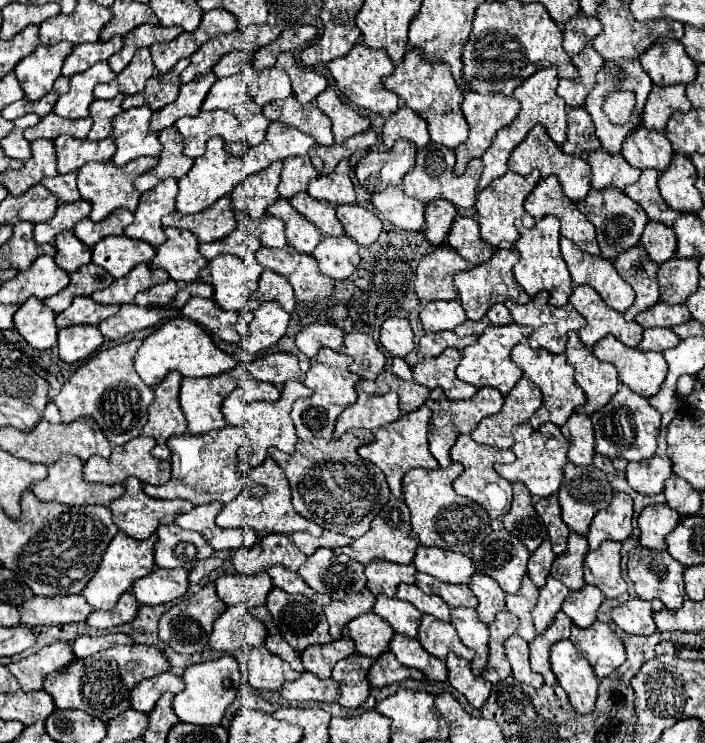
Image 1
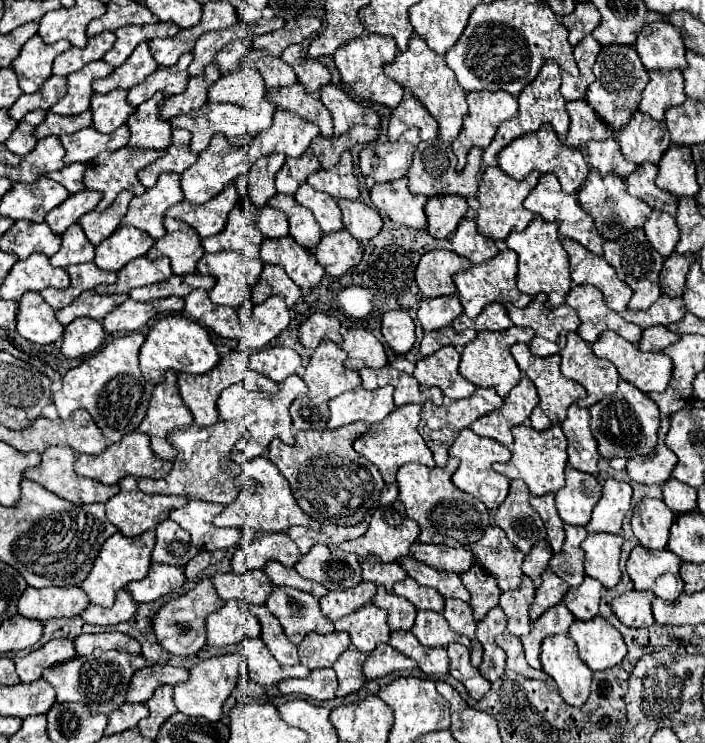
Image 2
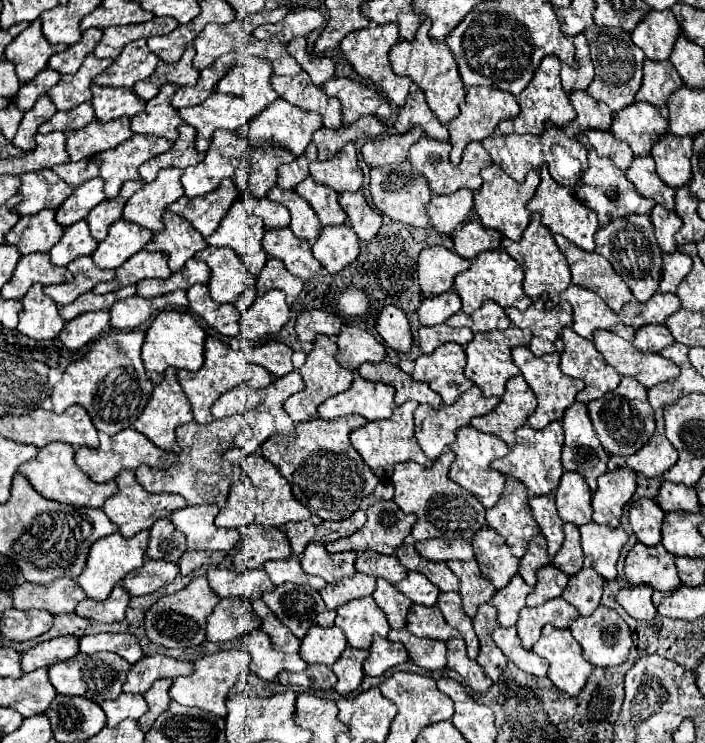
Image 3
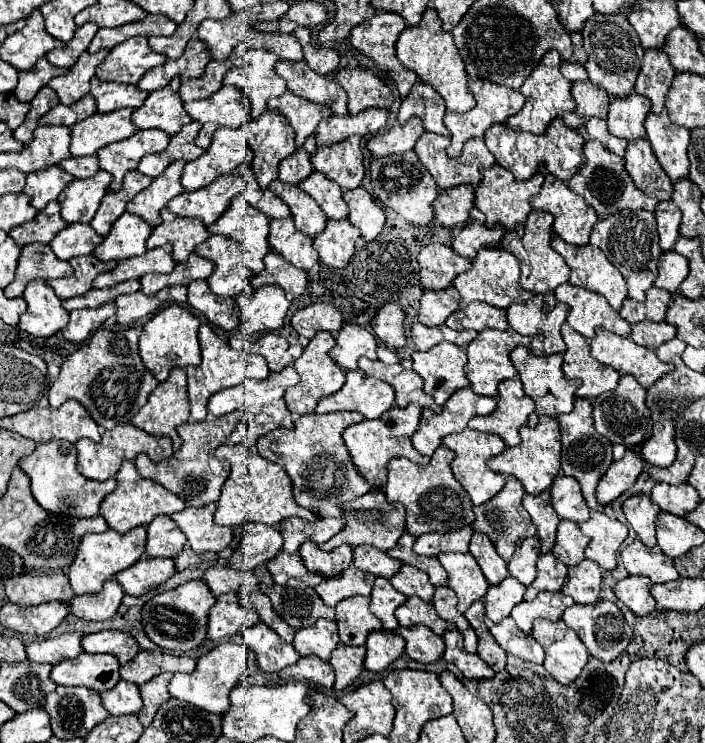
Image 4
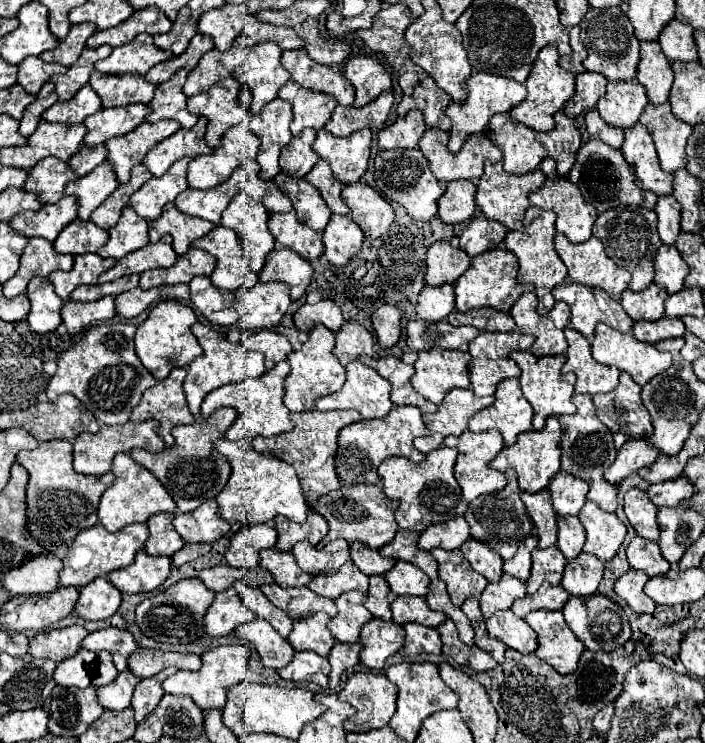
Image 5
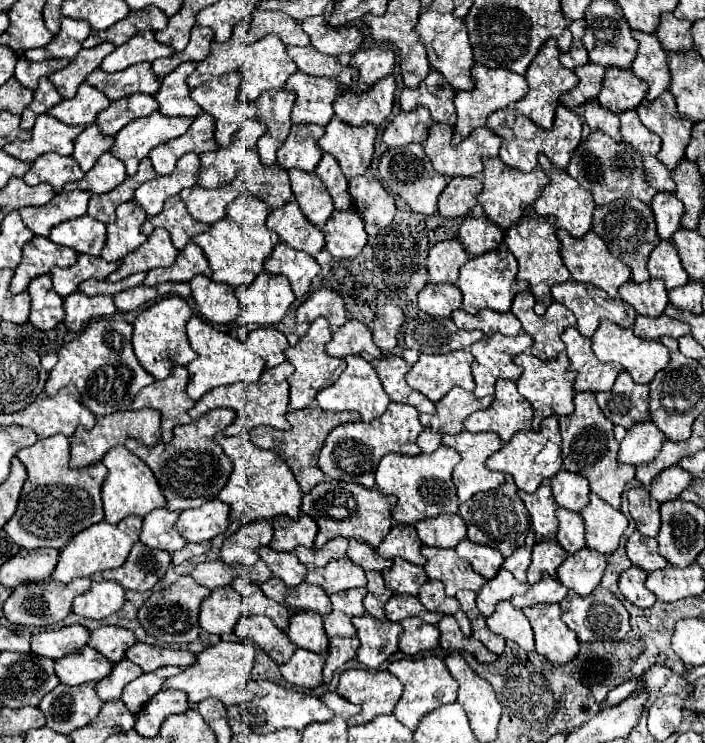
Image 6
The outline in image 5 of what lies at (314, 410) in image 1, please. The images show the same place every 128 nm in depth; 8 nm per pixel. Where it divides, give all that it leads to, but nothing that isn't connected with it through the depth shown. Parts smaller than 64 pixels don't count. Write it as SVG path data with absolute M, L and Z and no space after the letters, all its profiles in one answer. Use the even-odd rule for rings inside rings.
M316 324L310 330L308 340L302 344L302 348L288 354L290 374L284 380L284 386L286 386L284 404L286 404L286 408L290 412L312 410L314 402L318 398L322 398L326 394L332 394L338 388L342 388L344 376L346 376L346 368L336 360L336 356L332 354L332 348L334 348L334 332L330 332L324 324Z

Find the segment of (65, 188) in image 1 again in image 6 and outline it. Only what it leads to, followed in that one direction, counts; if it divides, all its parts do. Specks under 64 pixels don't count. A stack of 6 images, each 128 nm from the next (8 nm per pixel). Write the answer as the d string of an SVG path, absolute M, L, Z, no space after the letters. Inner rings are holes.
M92 124L92 126L86 126L84 132L76 138L72 156L78 160L80 168L88 172L96 164L96 160L112 148L112 144L114 144L114 136L104 136L100 128Z

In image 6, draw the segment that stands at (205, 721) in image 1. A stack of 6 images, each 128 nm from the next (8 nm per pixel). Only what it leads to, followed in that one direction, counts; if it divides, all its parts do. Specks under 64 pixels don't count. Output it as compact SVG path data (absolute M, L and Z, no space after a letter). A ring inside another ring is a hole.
M218 642L198 654L196 664L182 670L178 676L172 676L164 682L164 688L182 690L192 704L198 704L206 698L216 698L224 702L224 706L232 706L238 702L238 690L244 690L252 668L254 668L256 650L248 642Z

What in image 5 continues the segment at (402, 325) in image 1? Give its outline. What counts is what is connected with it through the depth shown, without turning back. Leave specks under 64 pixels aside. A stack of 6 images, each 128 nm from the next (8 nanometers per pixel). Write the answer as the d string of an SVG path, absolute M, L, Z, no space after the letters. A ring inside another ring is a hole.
M384 304L372 314L374 336L382 348L392 348L400 338L400 310Z

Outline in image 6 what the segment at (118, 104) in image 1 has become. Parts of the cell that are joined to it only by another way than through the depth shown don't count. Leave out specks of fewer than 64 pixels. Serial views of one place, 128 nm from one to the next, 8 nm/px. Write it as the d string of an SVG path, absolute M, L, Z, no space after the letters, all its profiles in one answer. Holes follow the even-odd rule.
M150 62L132 64L130 68L122 72L114 72L114 74L106 74L104 70L98 68L86 78L86 82L96 86L98 90L104 90L110 100L120 100L122 96L138 92L138 90L142 94L156 94L162 84L162 80L154 76Z

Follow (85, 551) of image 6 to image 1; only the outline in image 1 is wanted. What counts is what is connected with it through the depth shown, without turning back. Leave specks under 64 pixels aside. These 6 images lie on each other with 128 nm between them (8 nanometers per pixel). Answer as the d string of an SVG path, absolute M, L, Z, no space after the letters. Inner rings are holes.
M118 532L110 546L106 548L102 562L96 570L96 574L92 576L92 580L86 584L82 596L88 600L88 604L96 610L112 610L118 602L118 598L122 596L122 592L128 592L132 588L132 582L148 576L154 570L154 544L156 544L156 534L152 534L146 540L134 540L130 536L126 536L124 532Z

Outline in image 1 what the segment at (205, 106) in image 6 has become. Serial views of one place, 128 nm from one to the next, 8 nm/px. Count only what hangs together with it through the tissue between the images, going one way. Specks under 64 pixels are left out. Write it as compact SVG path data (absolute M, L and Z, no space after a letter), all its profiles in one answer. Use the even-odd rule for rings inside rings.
M224 110L200 112L194 118L180 118L174 126L184 136L184 154L190 158L202 156L206 152L206 142L214 136L220 136L226 142L246 140L240 118Z

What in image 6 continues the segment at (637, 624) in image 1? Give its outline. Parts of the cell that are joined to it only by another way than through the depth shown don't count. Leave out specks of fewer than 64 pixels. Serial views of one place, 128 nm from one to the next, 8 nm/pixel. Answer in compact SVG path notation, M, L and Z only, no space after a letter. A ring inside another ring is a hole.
M630 566L620 574L620 592L628 602L632 602L638 608L650 608L656 602L656 596L644 588L646 572L638 566Z

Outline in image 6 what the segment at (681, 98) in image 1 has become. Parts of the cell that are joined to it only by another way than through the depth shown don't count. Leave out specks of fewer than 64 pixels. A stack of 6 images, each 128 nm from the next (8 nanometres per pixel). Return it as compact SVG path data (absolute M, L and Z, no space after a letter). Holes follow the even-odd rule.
M632 30L632 36L636 42L640 42L636 60L632 62L632 72L648 84L646 98L656 100L656 96L660 96L664 90L668 90L668 84L670 84L666 52L654 34L644 34L644 32Z

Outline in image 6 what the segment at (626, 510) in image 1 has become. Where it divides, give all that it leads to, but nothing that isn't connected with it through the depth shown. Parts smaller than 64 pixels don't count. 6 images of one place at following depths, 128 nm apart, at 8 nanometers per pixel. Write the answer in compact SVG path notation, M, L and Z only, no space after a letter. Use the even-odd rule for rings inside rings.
M640 422L628 428L624 440L620 442L620 462L622 464L644 464L654 460L662 448L664 434L652 422Z

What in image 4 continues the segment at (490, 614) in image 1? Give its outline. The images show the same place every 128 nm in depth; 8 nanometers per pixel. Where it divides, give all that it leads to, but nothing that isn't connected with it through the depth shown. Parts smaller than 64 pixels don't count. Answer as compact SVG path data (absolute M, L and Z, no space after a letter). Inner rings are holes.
M442 552L438 556L438 560L444 566L444 570L448 572L448 586L458 596L456 608L464 614L472 602L484 598L484 594L488 590L488 580L484 578L480 566L468 552L466 554Z

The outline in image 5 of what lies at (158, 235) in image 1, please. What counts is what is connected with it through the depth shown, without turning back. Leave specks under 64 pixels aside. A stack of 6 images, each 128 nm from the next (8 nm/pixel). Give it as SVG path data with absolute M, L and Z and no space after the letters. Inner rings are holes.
M190 156L178 160L164 176L152 176L140 190L132 194L130 206L138 212L138 216L142 216L148 222L160 218L164 206L168 202L174 202L174 198L188 188L186 168L190 160Z

